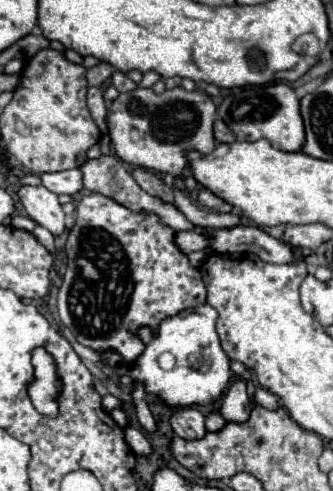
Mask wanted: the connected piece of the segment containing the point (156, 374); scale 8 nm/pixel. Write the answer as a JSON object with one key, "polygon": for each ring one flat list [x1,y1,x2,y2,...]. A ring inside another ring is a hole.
{"polygon":[[202,304,194,310,184,310,178,316,164,320,158,328,158,336,152,336,148,328,140,330,140,338,146,344,142,356,128,368,122,364,122,358,116,352,104,352,102,358,106,364,116,368,116,374,128,374,136,382,146,386,146,392,160,396,168,406,194,406,194,404,210,404,214,402,230,382,230,360,224,354,218,334,216,334,218,312],[162,352,170,352,176,358,176,366,166,372,158,366,158,356]]}

